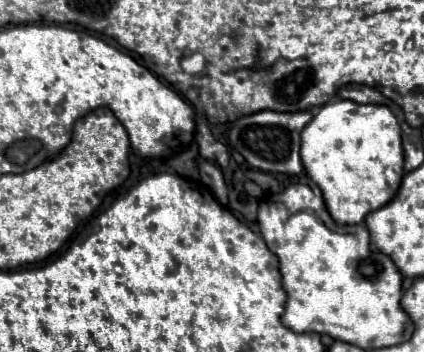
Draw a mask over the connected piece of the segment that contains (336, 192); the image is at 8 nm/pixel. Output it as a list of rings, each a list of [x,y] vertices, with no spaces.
[[[348,99],[326,103],[302,131],[300,159],[308,177],[320,187],[332,219],[338,225],[362,223],[370,211],[380,209],[394,197],[402,181],[404,149],[400,139],[400,123],[386,105],[358,105]]]

